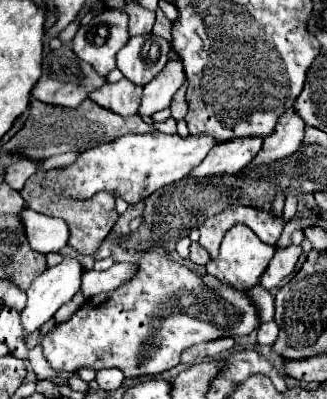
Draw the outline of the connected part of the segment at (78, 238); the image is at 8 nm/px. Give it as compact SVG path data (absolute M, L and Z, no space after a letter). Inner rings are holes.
M37 168L37 172L25 182L21 196L23 200L29 204L29 208L33 208L35 212L47 214L47 216L55 216L55 218L63 218L69 224L71 236L69 236L69 246L73 246L79 254L93 254L97 250L97 246L101 244L101 240L111 232L111 228L117 222L117 210L115 210L115 200L109 192L97 192L95 196L91 196L89 200L75 200L69 196L61 196L55 194L51 188L45 188L41 184L41 180L45 180L45 168Z

